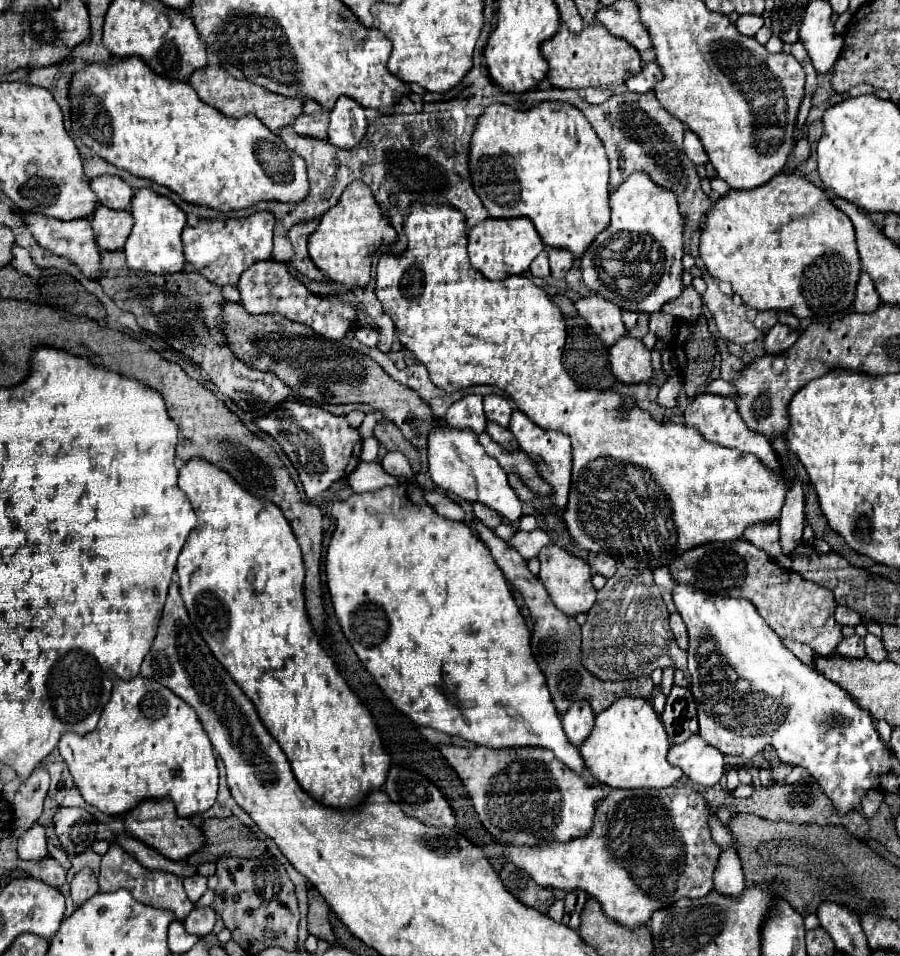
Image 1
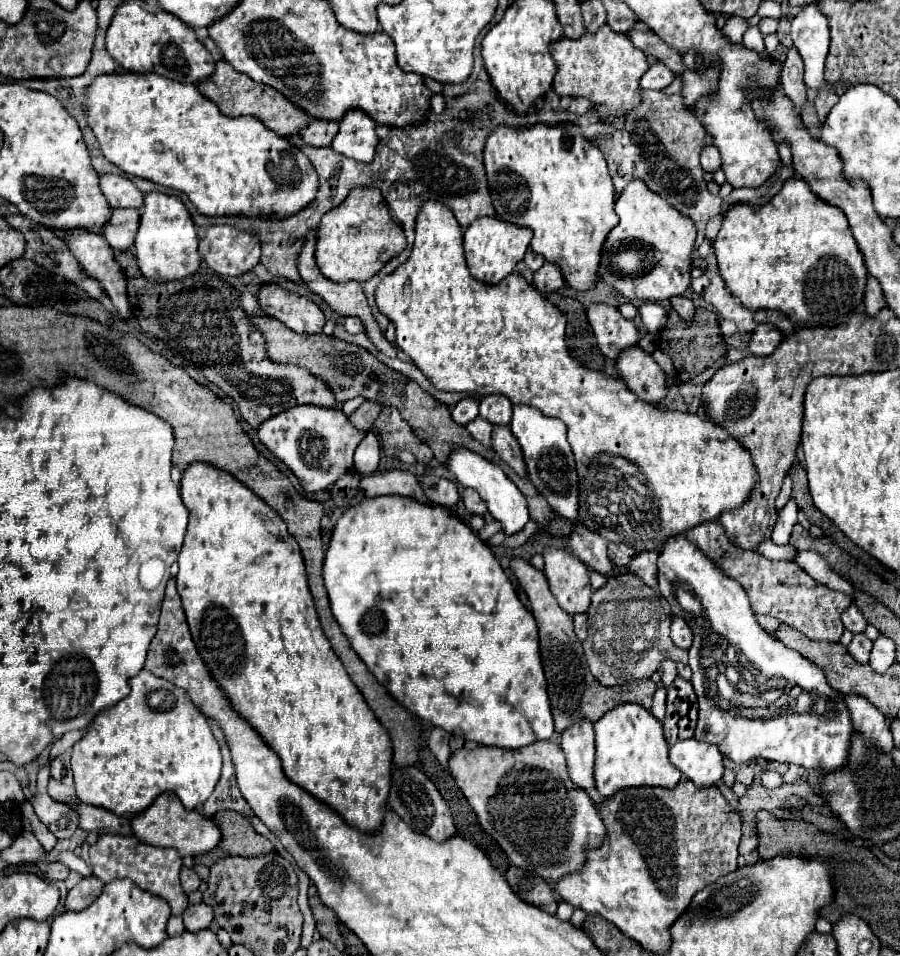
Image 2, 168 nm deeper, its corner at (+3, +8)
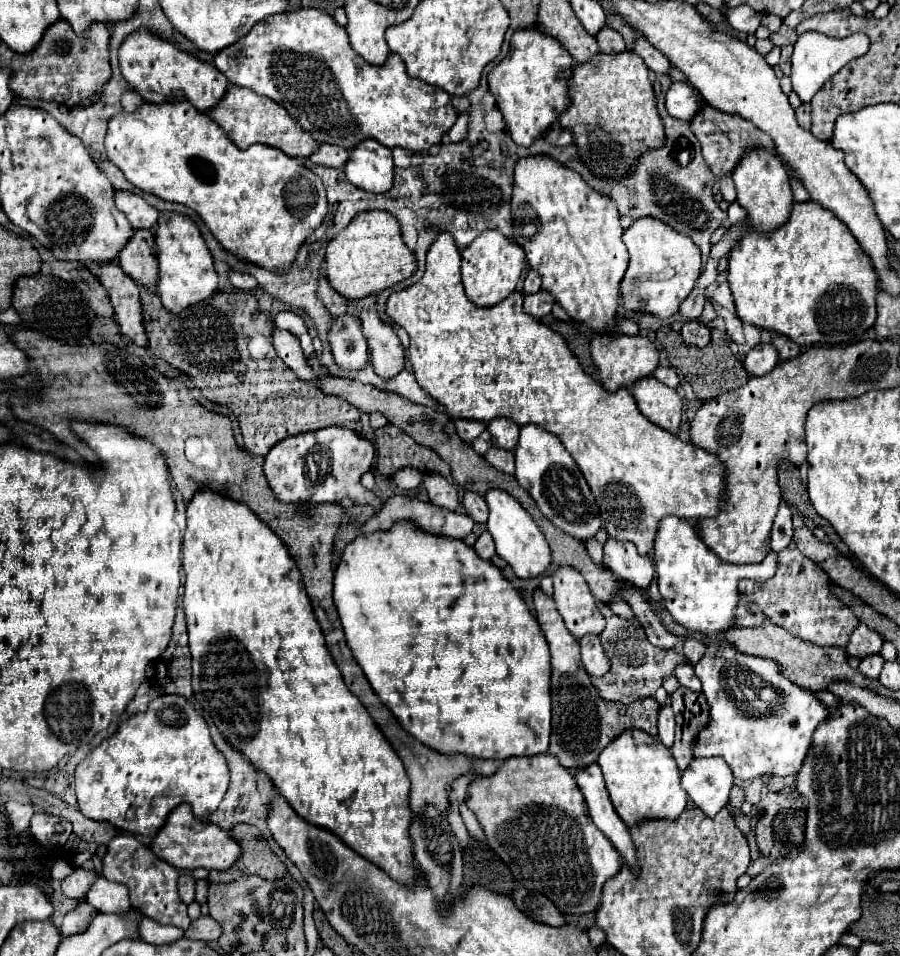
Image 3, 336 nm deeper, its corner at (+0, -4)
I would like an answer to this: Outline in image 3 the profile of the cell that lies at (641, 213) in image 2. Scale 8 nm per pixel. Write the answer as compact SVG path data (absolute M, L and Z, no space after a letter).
M651 217L635 221L623 233L623 243L627 245L631 259L621 283L621 301L625 309L657 315L661 319L675 315L681 301L687 299L695 281L701 275L699 247L689 237L675 233L675 229Z

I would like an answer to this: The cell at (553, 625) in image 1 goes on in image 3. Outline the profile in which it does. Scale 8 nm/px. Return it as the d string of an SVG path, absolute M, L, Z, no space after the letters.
M541 589L533 595L537 621L541 625L541 631L547 637L547 643L551 647L551 695L553 695L553 731L551 731L551 745L549 753L559 759L563 767L567 767L571 773L575 769L587 767L597 761L599 753L617 739L623 731L629 729L641 729L651 737L657 737L657 715L659 715L659 703L653 697L647 697L643 701L635 701L631 705L623 705L623 721L621 721L621 709L613 701L603 701L599 697L597 689L591 685L591 677L581 665L579 655L579 641L571 637L567 631L555 601L547 597Z

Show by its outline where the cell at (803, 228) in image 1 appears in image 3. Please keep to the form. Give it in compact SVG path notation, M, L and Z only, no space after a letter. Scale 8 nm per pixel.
M795 203L785 225L769 233L747 233L729 255L729 285L735 297L735 311L743 323L759 329L775 329L797 345L839 345L855 343L875 325L875 297L879 279L869 255L861 249L851 231L819 203Z

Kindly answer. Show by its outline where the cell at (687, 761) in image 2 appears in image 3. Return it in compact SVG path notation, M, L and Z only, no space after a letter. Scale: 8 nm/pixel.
M721 757L693 759L683 771L681 785L689 799L707 817L715 817L719 809L729 803L729 791L733 787L733 773Z

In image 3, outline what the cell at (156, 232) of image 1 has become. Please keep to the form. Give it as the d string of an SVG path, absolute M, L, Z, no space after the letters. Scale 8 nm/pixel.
M163 213L157 223L155 231L157 243L157 261L159 261L159 281L157 281L157 295L163 301L163 307L171 313L181 313L187 307L211 299L217 293L219 277L213 267L213 257L197 229L197 225L177 213Z

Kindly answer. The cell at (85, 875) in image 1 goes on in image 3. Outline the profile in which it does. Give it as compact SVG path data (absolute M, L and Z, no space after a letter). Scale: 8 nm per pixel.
M81 901L71 913L65 915L63 925L61 925L61 937L71 937L75 933L83 933L89 927L93 915L95 915L95 909L87 901Z

